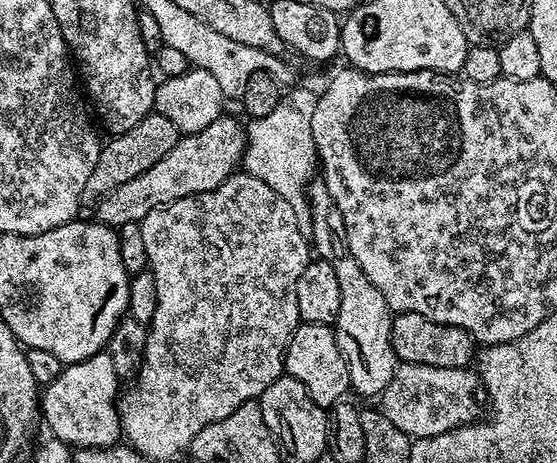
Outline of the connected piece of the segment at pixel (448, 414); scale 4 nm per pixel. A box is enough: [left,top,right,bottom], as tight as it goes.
[379,363,486,439]

